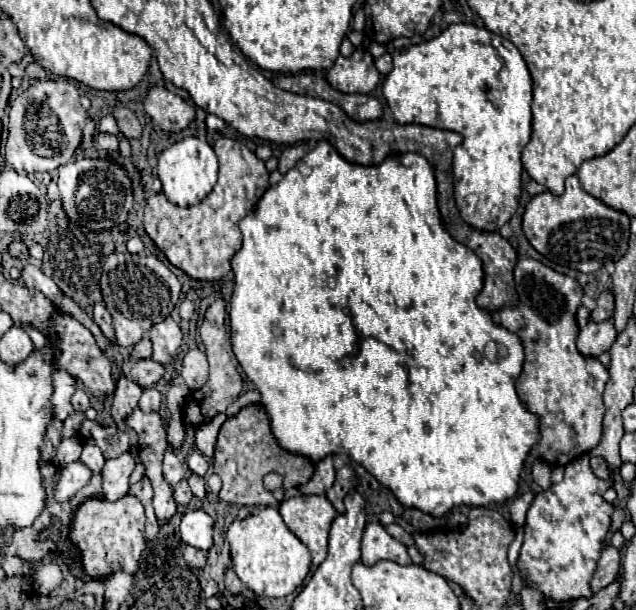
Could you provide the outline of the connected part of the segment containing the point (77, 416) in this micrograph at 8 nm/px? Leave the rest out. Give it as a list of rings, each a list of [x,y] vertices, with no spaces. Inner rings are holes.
[[[75,412],[75,414],[71,414],[69,418],[64,420],[63,435],[65,438],[77,436],[77,428],[81,426],[81,420],[85,420],[85,416],[81,412]]]

